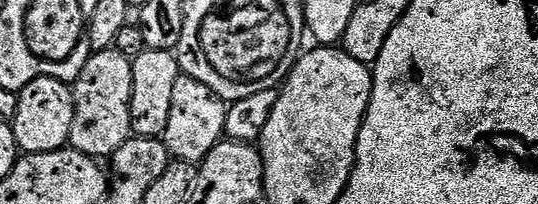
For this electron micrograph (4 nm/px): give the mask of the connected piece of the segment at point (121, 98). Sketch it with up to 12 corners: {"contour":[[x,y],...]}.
{"contour":[[117,46],[93,52],[80,151],[112,157],[135,132],[135,74]]}

